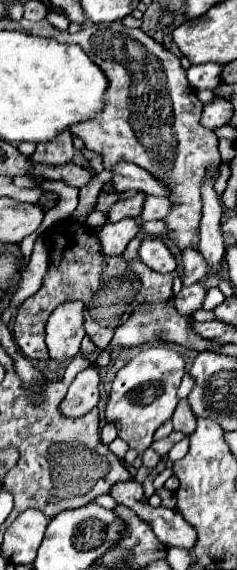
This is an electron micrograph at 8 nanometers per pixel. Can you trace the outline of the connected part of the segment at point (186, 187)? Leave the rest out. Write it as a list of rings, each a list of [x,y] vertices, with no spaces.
[[[22,18],[20,26],[30,34],[82,46],[82,50],[106,72],[110,86],[104,112],[96,116],[96,120],[76,124],[76,128],[70,130],[86,144],[88,150],[104,156],[104,168],[112,168],[118,162],[132,162],[166,180],[172,186],[172,212],[164,222],[172,228],[172,236],[176,236],[176,246],[180,250],[188,244],[198,246],[196,228],[200,222],[200,180],[204,180],[208,166],[216,166],[220,162],[220,154],[216,132],[200,124],[204,104],[188,82],[186,70],[180,66],[180,58],[146,36],[140,28],[126,28],[122,22],[92,24],[76,34],[60,32],[46,20],[28,22]]]

